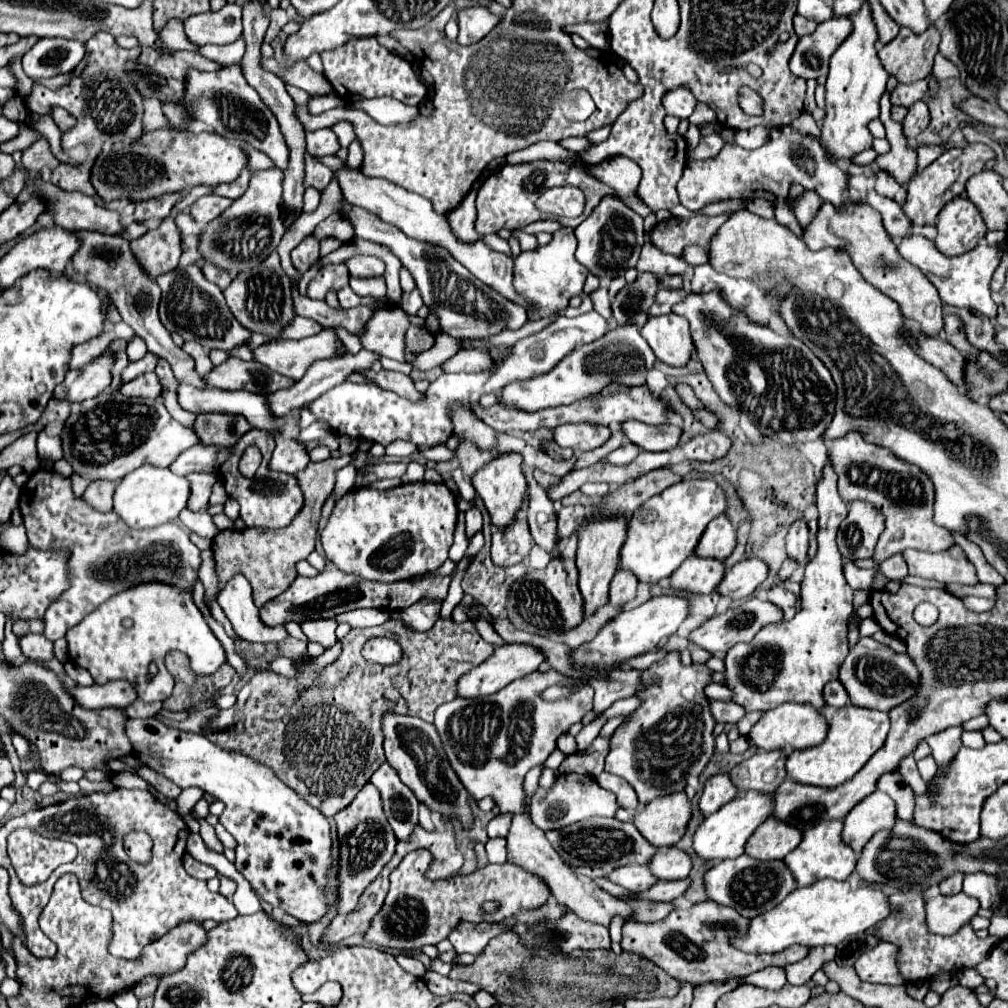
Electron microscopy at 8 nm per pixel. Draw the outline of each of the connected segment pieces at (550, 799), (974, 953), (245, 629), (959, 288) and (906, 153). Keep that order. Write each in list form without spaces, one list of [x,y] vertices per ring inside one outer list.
[[[568,773],[568,775],[560,775],[550,789],[536,789],[532,797],[532,805],[530,805],[530,815],[532,815],[534,825],[546,831],[546,829],[560,829],[594,815],[614,817],[616,809],[618,809],[618,803],[616,803],[614,793],[600,787],[594,777]]]
[[[918,891],[890,895],[890,907],[896,911],[892,915],[888,915],[886,919],[882,919],[876,927],[868,929],[866,933],[878,937],[880,941],[894,943],[900,949],[898,951],[898,969],[906,983],[928,981],[940,971],[954,973],[964,967],[976,967],[982,959],[986,959],[990,949],[994,947],[992,937],[978,939],[970,925],[966,925],[966,929],[960,929],[954,937],[942,937],[942,935],[930,933],[924,923],[924,901]]]
[[[242,573],[234,575],[222,587],[222,591],[218,595],[218,603],[224,609],[226,617],[230,619],[234,631],[244,641],[248,641],[248,643],[256,643],[256,641],[280,643],[280,641],[286,641],[288,631],[284,625],[274,627],[274,629],[268,629],[266,625],[262,625],[262,621],[258,617],[258,609],[252,601],[252,585]]]
[[[906,235],[898,243],[898,253],[908,263],[918,267],[924,275],[928,275],[934,281],[934,285],[940,291],[940,297],[942,297],[944,305],[968,307],[968,309],[974,309],[974,311],[978,311],[978,313],[982,313],[990,319],[996,319],[996,303],[990,297],[990,281],[992,281],[992,275],[994,275],[994,271],[1000,263],[996,247],[978,245],[978,247],[974,247],[972,251],[968,251],[964,255],[946,257],[924,235]]]
[[[884,93],[880,99],[880,121],[886,125],[886,139],[890,141],[892,149],[886,155],[876,157],[876,165],[878,169],[884,169],[886,173],[890,173],[898,183],[906,185],[914,175],[916,175],[916,151],[908,145],[904,133],[902,133],[902,125],[894,123],[894,119],[890,117],[890,93]]]

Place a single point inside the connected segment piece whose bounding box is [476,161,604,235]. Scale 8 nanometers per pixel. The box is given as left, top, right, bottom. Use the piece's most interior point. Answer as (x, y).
(506, 199)

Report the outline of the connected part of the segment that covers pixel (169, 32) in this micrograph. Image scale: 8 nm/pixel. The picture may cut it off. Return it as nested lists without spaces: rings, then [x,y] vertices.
[[[168,21],[166,29],[162,29],[160,37],[162,37],[162,41],[166,43],[166,47],[170,47],[170,49],[196,51],[196,45],[194,45],[192,41],[188,41],[186,33],[180,29],[180,21]]]

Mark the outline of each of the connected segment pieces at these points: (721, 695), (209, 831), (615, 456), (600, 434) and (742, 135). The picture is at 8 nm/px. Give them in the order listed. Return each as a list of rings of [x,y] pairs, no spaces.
[[[712,682],[705,688],[708,698],[729,702],[732,699],[733,692],[725,685]]]
[[[198,819],[198,823],[200,823],[200,835],[202,835],[202,839],[206,841],[206,845],[208,845],[210,849],[214,849],[214,851],[222,853],[222,851],[224,851],[224,847],[222,847],[222,843],[216,839],[214,827],[212,827],[212,825],[208,825],[208,823],[206,823],[206,819]]]
[[[624,441],[616,451],[612,451],[608,457],[606,457],[606,461],[610,461],[610,463],[618,463],[618,465],[626,465],[626,463],[630,463],[634,457],[638,457],[638,453],[640,453],[640,447],[638,445],[634,445],[632,441]]]
[[[564,423],[552,429],[552,439],[560,447],[570,447],[574,451],[592,451],[610,439],[612,431],[608,427],[594,427],[586,423]]]
[[[752,127],[748,131],[736,133],[738,145],[746,147],[746,149],[756,149],[758,145],[762,145],[762,141],[766,141],[766,137],[768,137],[768,129],[764,129],[764,127]]]

